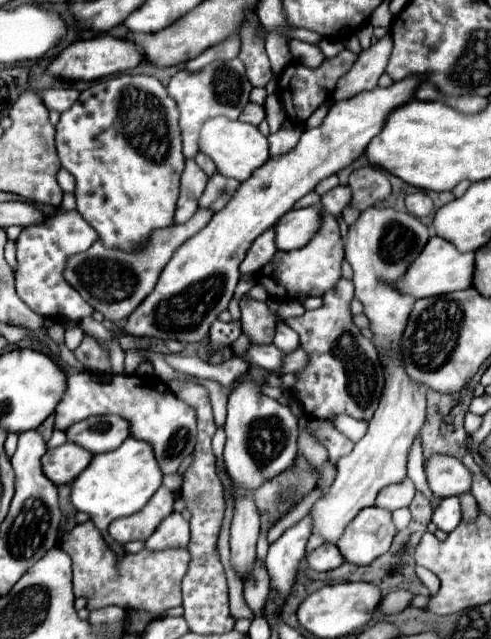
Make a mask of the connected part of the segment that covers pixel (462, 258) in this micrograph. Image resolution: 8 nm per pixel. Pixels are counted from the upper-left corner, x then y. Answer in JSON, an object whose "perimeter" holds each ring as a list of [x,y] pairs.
{"perimeter":[[[431,237],[429,243],[423,247],[423,251],[413,259],[413,263],[407,267],[407,271],[401,275],[401,279],[393,281],[393,289],[411,295],[415,299],[423,297],[433,297],[433,295],[443,295],[451,291],[461,291],[471,285],[473,279],[473,259],[475,253],[459,253],[453,243],[441,239],[441,237]]]}

